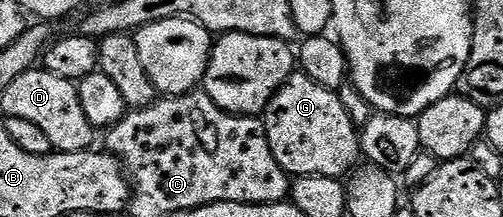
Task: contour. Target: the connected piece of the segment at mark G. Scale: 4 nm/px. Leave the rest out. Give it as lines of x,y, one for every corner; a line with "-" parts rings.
295,72
290,79
274,93
274,98
264,111
266,135
272,148
272,156
281,164
282,169
291,176
324,176
325,178
345,179
360,162
360,132
348,120
344,104
340,104
335,91
316,84
307,74

